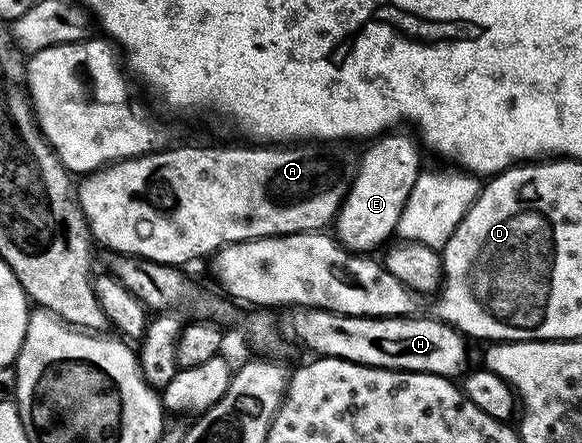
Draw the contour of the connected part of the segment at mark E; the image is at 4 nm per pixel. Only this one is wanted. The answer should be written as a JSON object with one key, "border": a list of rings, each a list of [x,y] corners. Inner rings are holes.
{"border":[[[401,132],[386,133],[372,143],[373,154],[360,159],[357,177],[345,196],[345,203],[337,212],[335,237],[350,252],[356,251],[360,247],[357,245],[368,238],[383,242],[389,233],[397,230],[407,196],[417,182],[417,175],[423,170],[423,166],[417,163],[417,150],[412,140],[405,134],[397,133]]]}

